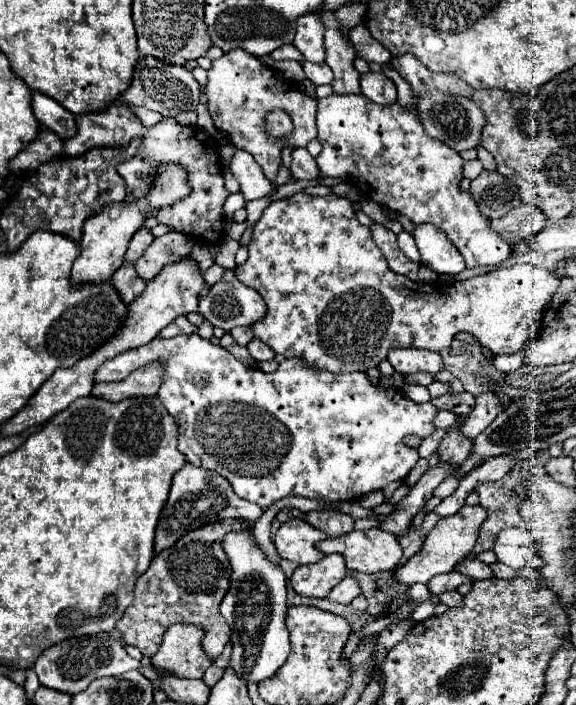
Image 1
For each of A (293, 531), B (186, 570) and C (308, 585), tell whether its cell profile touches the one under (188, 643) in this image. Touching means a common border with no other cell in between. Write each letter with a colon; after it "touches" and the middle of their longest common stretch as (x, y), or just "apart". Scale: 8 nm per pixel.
A: apart
B: touches (187, 623)
C: apart

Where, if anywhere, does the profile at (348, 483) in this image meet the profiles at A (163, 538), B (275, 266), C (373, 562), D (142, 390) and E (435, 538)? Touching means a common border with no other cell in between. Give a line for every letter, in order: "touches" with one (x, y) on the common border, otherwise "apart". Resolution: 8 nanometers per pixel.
A: touches (228, 482)
B: touches (322, 369)
C: apart
D: touches (137, 370)
E: apart

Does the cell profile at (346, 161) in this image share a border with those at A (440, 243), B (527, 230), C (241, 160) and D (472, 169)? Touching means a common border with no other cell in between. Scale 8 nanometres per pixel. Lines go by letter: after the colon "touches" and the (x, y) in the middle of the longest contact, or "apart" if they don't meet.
A: touches (446, 238)
B: touches (499, 234)
C: apart
D: touches (462, 169)

